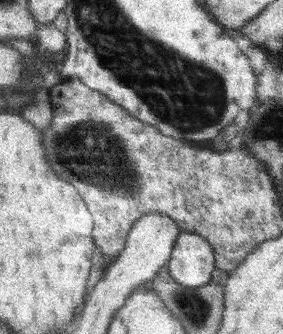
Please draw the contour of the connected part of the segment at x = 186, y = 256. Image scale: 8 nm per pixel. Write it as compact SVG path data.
M183 231L177 237L168 266L179 284L204 287L215 270L216 251L204 236Z

